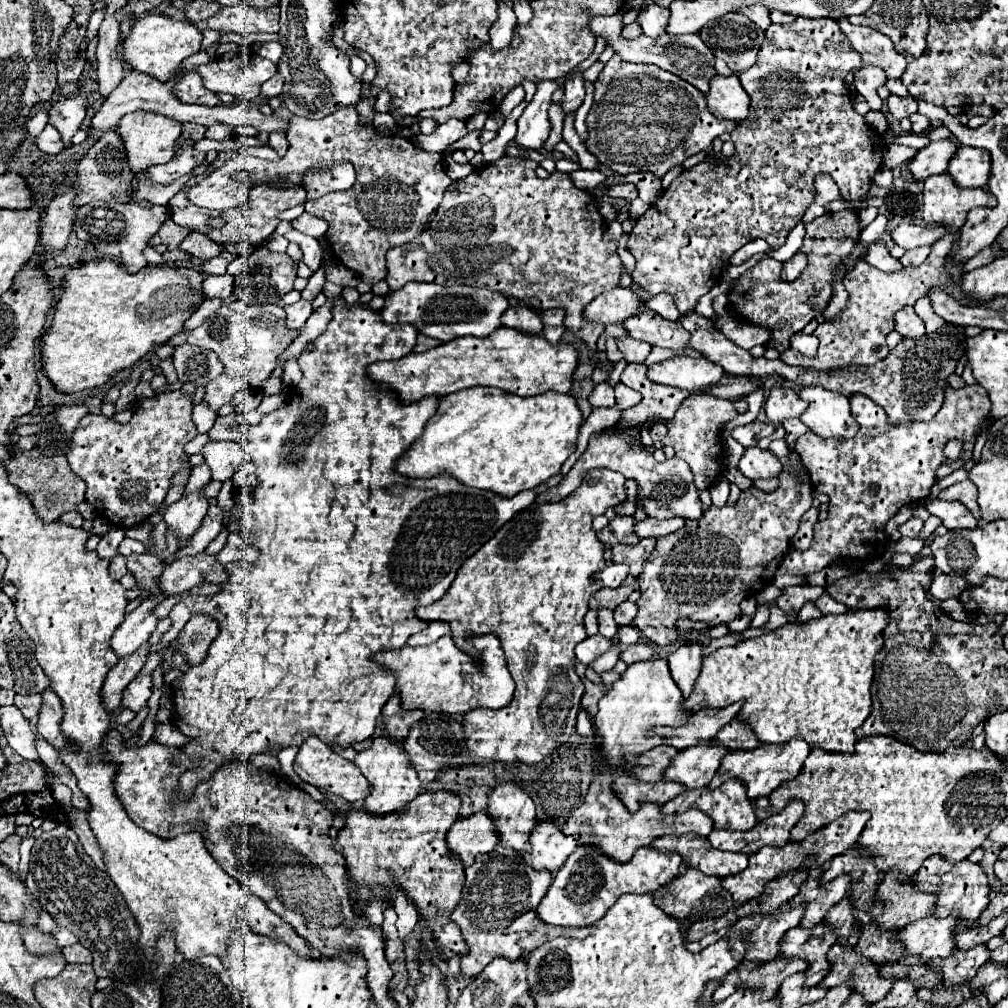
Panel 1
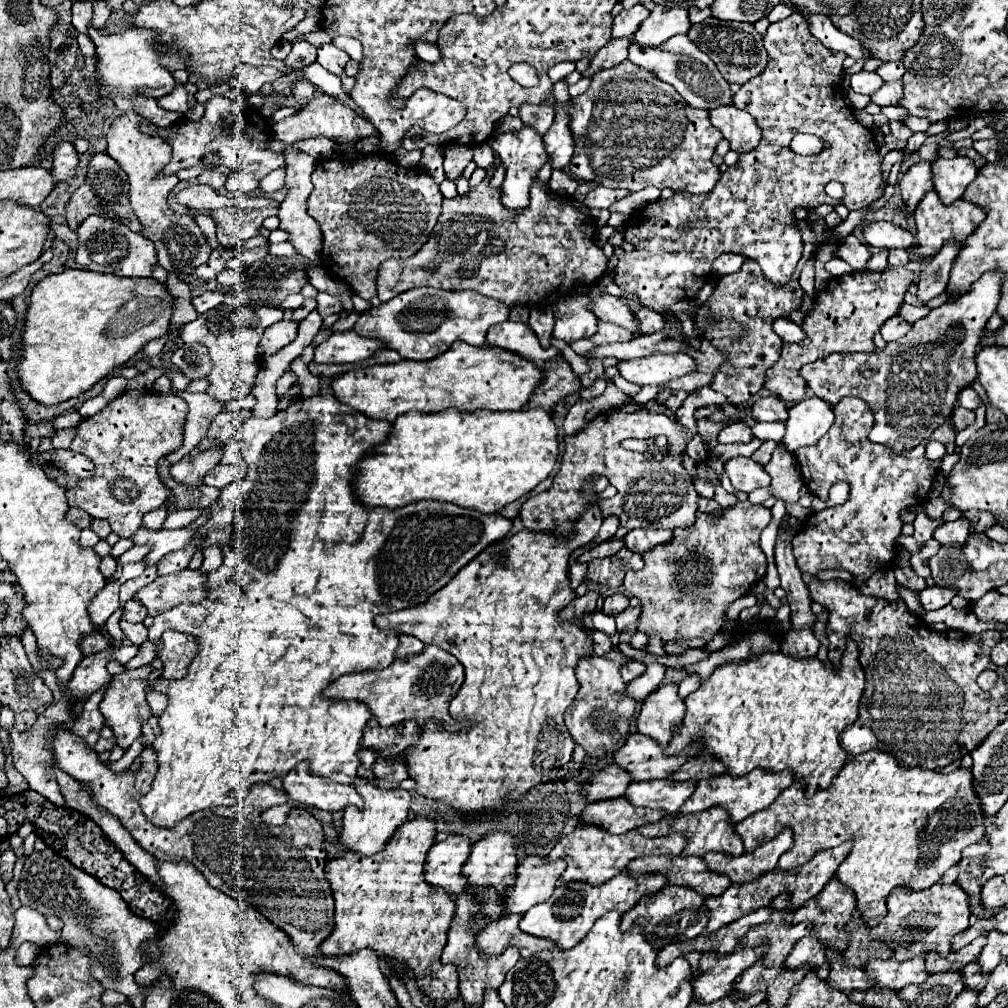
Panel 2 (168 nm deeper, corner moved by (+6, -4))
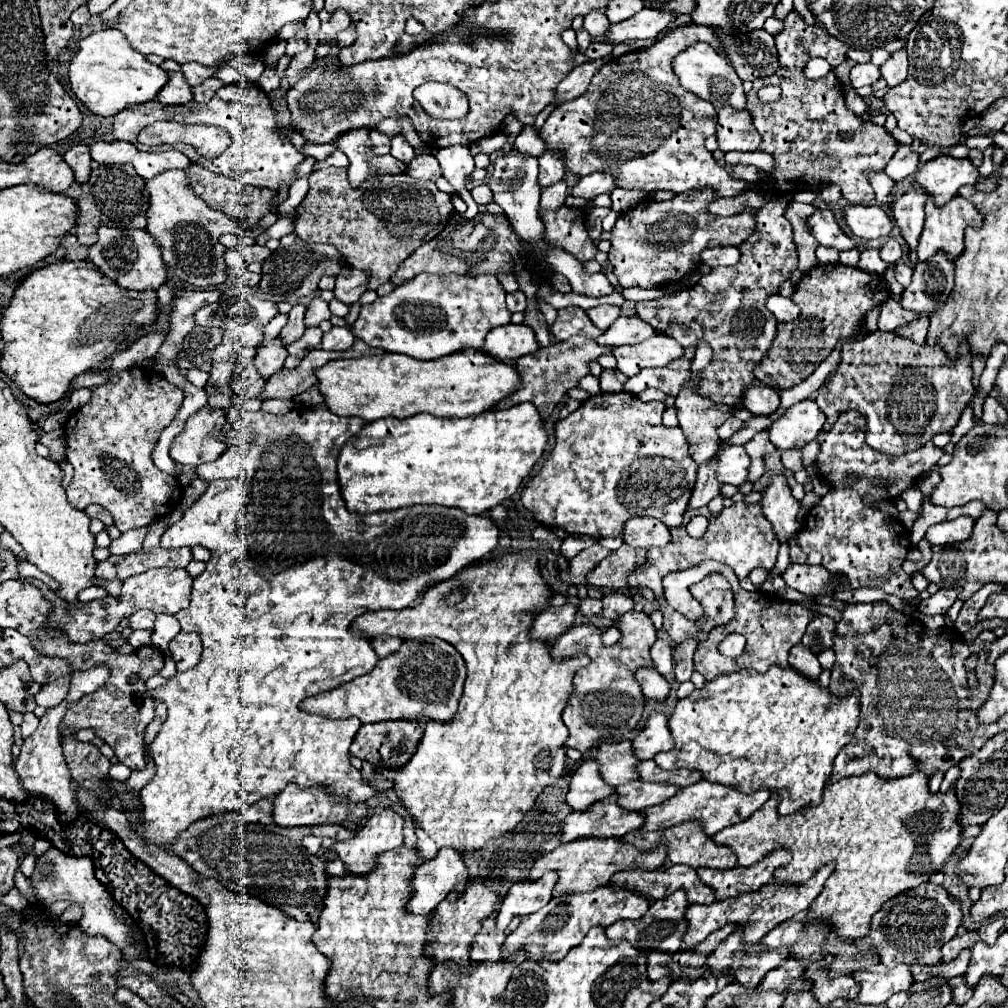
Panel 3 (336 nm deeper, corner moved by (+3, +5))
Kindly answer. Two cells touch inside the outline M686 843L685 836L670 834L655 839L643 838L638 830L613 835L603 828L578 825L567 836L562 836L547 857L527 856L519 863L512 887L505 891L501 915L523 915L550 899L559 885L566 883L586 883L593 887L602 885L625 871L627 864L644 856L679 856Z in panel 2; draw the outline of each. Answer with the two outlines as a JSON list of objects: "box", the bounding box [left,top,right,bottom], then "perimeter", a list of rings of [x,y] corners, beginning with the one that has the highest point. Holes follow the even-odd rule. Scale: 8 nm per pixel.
[{"box":[547,825,686,887],"perimeter":[[[578,825],[567,836],[562,836],[552,851],[548,853],[547,860],[565,860],[567,867],[561,876],[561,883],[586,883],[593,887],[602,885],[614,878],[619,872],[625,871],[627,864],[634,859],[644,856],[679,856],[686,843],[685,836],[670,834],[655,839],[643,838],[638,830],[613,835],[603,831],[603,828],[585,827]]]},{"box":[501,856,567,915],"perimeter":[[[527,856],[519,863],[512,887],[505,891],[501,915],[523,915],[550,899],[553,892],[561,885],[561,876],[567,863],[558,859],[549,861],[547,857]]]}]

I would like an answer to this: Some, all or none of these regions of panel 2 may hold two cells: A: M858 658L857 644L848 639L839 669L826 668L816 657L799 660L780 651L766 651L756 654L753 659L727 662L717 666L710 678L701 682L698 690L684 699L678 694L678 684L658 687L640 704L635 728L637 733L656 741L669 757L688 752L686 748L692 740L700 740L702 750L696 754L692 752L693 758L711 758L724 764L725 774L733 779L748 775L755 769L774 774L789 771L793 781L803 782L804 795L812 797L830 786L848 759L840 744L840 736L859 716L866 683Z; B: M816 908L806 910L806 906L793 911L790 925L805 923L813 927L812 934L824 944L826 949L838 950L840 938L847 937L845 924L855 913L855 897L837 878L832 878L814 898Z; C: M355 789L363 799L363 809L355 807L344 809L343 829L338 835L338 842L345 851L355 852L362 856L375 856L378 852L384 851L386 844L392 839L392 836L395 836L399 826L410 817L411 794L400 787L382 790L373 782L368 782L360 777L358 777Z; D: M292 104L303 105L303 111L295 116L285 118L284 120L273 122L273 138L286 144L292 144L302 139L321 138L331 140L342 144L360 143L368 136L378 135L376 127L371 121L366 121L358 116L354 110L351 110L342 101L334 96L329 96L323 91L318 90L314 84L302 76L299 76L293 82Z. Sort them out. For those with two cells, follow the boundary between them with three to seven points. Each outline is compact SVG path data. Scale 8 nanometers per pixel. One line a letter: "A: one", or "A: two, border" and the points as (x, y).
A: two, border (683, 699), (683, 718), (676, 734), (664, 749)
B: one
C: one
D: one

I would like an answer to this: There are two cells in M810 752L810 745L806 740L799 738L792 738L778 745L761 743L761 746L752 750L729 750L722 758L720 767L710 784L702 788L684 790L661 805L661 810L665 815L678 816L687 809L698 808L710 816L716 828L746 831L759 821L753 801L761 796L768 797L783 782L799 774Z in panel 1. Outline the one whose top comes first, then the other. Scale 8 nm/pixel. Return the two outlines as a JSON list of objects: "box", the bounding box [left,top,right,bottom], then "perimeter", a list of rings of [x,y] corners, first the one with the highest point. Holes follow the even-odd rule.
[{"box":[707,738,810,801],"perimeter":[[[792,738],[778,745],[761,743],[761,746],[752,750],[729,750],[722,758],[714,779],[707,785],[714,789],[725,784],[729,779],[738,779],[745,785],[750,801],[755,801],[761,796],[768,797],[775,788],[800,773],[810,752],[810,745],[806,743],[806,740],[799,738]]]},{"box":[661,779,759,831],"perimeter":[[[729,779],[725,784],[721,784],[714,789],[711,789],[707,785],[702,788],[684,790],[678,796],[672,798],[672,800],[668,800],[661,805],[661,810],[665,815],[678,816],[679,813],[685,812],[685,810],[690,808],[698,808],[702,812],[705,812],[714,821],[714,827],[716,828],[731,828],[736,831],[746,831],[749,828],[753,828],[759,821],[755,814],[753,801],[750,801],[745,785],[738,779]]]}]

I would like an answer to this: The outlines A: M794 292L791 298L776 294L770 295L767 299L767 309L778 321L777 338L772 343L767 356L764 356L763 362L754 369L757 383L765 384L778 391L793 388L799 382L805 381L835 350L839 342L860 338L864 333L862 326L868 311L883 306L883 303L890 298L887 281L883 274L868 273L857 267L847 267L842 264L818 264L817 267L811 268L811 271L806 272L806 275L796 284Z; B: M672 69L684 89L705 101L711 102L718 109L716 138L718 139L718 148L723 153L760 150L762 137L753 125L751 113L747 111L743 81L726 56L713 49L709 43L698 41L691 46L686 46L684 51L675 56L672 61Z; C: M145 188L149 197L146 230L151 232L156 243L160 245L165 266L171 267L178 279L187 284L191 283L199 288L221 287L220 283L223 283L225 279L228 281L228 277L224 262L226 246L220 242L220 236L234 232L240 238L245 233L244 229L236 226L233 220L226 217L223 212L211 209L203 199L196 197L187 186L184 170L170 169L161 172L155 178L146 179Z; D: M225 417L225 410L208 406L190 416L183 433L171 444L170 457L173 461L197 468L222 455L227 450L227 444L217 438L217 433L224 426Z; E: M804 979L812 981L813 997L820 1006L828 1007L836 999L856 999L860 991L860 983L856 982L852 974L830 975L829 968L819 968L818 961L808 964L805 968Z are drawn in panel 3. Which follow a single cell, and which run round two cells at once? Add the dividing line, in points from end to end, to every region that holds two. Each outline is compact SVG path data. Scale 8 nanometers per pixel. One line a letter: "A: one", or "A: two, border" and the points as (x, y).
A: two, border (789, 298), (799, 307), (799, 315), (790, 322), (778, 323)
B: two, border (745, 108), (735, 109), (730, 105), (724, 105), (718, 109)
C: one
D: one
E: one

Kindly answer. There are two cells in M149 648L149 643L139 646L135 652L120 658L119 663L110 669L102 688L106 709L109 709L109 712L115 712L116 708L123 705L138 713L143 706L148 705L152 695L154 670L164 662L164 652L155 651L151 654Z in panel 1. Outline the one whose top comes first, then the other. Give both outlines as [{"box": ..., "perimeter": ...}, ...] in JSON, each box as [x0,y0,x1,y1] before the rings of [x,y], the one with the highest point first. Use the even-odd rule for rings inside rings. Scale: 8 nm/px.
[{"box":[102,643,151,712],"perimeter":[[[149,643],[139,646],[135,652],[120,658],[119,663],[110,669],[102,688],[106,709],[109,709],[109,712],[115,712],[116,708],[121,706],[124,689],[146,664],[148,655],[151,654],[149,648]]]},{"box":[121,651,164,713],"perimeter":[[[155,651],[148,655],[146,664],[140,670],[138,676],[126,686],[123,692],[121,705],[138,713],[143,706],[148,705],[152,695],[153,673],[164,662],[164,652]]]}]

